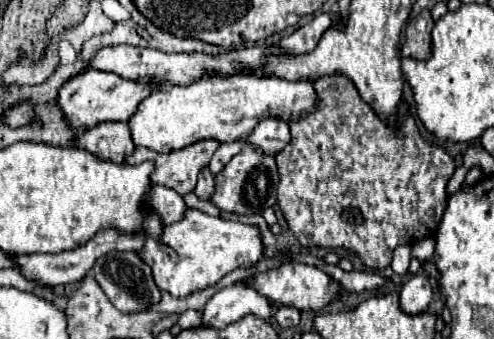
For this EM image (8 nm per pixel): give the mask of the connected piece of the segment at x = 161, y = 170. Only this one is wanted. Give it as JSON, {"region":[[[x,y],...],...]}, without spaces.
{"region":[[[199,140],[197,144],[169,154],[159,154],[147,148],[135,148],[135,152],[127,156],[125,164],[141,164],[145,160],[151,160],[155,164],[155,170],[149,178],[151,184],[161,184],[165,188],[175,190],[177,194],[187,194],[195,190],[199,170],[209,164],[217,148],[217,140]]]}

